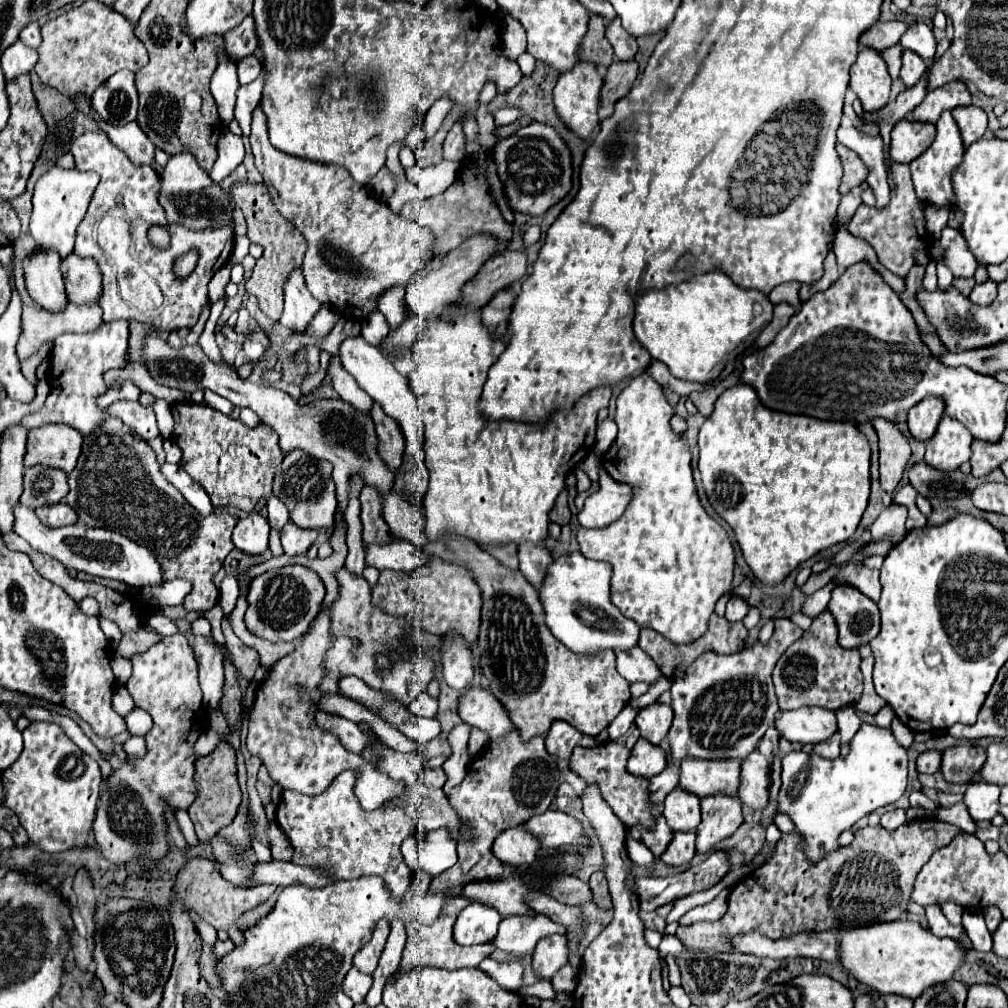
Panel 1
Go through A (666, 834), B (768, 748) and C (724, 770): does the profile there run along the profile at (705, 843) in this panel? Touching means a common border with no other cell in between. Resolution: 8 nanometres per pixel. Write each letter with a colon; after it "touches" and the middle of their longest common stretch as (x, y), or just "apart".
A: apart
B: touches (742, 803)
C: touches (716, 793)

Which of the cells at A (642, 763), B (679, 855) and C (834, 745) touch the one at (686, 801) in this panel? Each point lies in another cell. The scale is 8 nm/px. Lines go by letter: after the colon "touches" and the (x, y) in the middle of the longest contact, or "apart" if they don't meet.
A: apart
B: touches (684, 830)
C: apart

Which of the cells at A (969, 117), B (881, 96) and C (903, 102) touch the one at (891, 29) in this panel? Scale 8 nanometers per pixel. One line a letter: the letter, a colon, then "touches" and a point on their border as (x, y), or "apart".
A: apart
B: touches (870, 48)
C: apart

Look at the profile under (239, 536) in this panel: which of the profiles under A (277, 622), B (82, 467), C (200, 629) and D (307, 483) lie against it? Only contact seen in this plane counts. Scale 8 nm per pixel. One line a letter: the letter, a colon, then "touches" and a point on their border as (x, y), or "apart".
A: apart
B: touches (232, 532)
C: apart
D: apart

